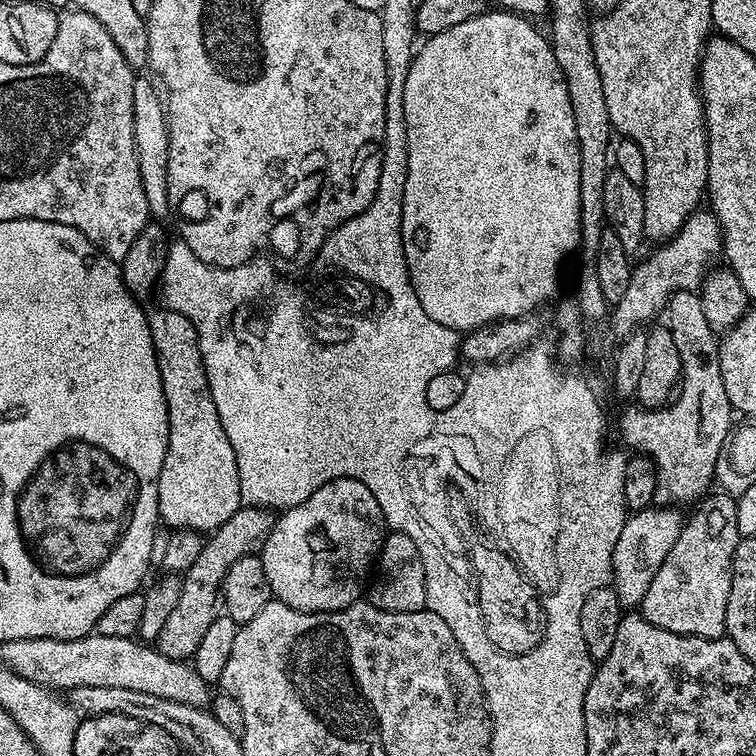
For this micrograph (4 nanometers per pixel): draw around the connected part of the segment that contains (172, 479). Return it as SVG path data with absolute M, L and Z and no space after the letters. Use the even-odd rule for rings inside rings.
M157 306L153 312L149 311L147 318L168 407L168 449L158 478L160 519L165 525L168 523L167 527L172 530L193 528L195 532L211 534L242 506L234 446L230 446L230 438L226 438L226 430L222 430L218 406L214 406L214 398L208 389L208 379L194 326L182 314L163 306Z

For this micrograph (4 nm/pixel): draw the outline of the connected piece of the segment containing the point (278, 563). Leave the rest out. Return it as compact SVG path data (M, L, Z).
M342 478L314 490L306 502L283 509L258 555L275 599L303 612L337 612L361 599L385 535L384 515L378 502L374 502L374 494L362 482Z

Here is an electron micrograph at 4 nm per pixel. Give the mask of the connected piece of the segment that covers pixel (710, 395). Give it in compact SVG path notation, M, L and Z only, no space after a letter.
M692 290L674 292L666 301L666 312L667 308L666 327L680 355L682 398L668 416L648 416L651 408L630 404L620 416L620 436L625 449L633 448L633 453L651 460L656 482L655 503L685 506L699 501L713 487L716 463L734 426L734 409L722 383L718 333L706 322L699 295Z

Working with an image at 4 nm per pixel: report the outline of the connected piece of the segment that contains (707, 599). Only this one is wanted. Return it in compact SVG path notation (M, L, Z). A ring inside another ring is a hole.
M716 490L695 505L696 513L685 519L678 542L666 554L666 562L662 562L654 582L650 582L650 590L646 590L646 598L642 598L638 612L646 622L683 636L718 640L725 635L732 559L742 539L736 501L737 497Z

